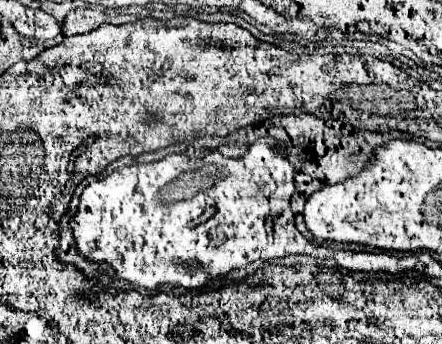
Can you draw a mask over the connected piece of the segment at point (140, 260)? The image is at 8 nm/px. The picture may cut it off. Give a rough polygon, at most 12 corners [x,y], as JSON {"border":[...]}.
{"border":[[168,155],[80,195],[82,257],[202,289],[310,255],[294,167]]}

